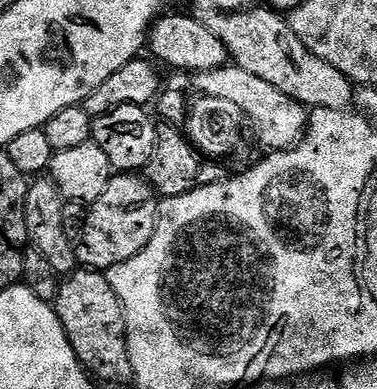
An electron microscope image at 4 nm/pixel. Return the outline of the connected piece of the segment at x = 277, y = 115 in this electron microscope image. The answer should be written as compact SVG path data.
M233 64L212 68L208 72L193 75L192 82L196 88L194 90L199 95L232 100L250 122L254 121L262 129L262 142L264 145L270 146L266 148L271 151L291 150L306 135L307 107L284 96L284 92L280 92L280 88L272 88L272 84L260 80L260 76L252 76L252 72L244 72L244 68Z

